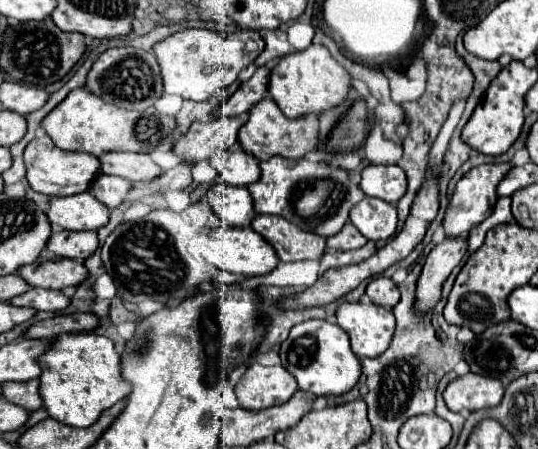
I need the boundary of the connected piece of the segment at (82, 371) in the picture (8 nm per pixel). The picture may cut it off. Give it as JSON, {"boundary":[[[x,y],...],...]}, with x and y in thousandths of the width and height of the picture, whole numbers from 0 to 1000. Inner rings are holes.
{"boundary":[[[151,739],[151,744],[117,744],[110,748],[95,780],[76,793],[76,886],[95,931],[102,931],[113,944],[139,949],[139,953],[162,953],[188,927],[191,913],[206,909],[214,895],[236,886],[243,878],[243,851],[236,851],[225,837],[225,793],[214,784],[210,762],[195,748],[173,744],[173,739]]]}

